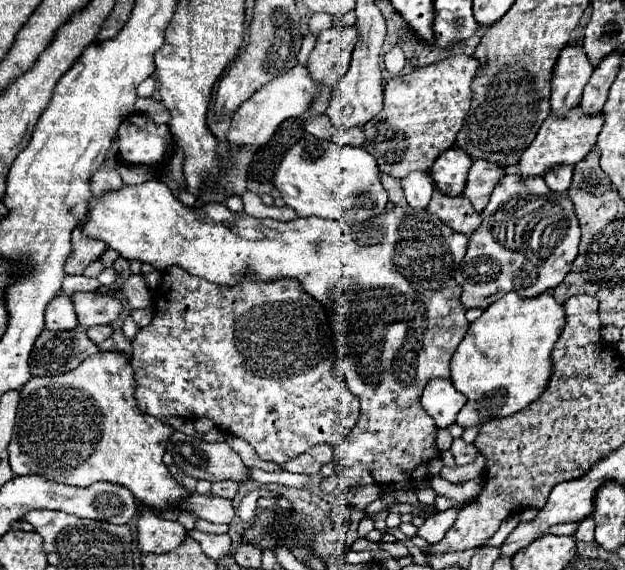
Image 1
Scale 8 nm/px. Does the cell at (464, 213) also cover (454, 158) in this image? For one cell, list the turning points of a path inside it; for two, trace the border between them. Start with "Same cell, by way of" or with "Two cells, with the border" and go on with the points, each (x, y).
Two cells, with the border (435, 185), (443, 193), (446, 193), (450, 196), (457, 196), (463, 194)

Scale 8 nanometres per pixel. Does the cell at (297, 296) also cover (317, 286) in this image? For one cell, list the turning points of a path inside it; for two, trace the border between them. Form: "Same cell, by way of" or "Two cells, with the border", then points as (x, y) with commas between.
Two cells, with the border (276, 279), (279, 277), (294, 277), (298, 279), (303, 289), (315, 297), (321, 305), (325, 306), (326, 313)

